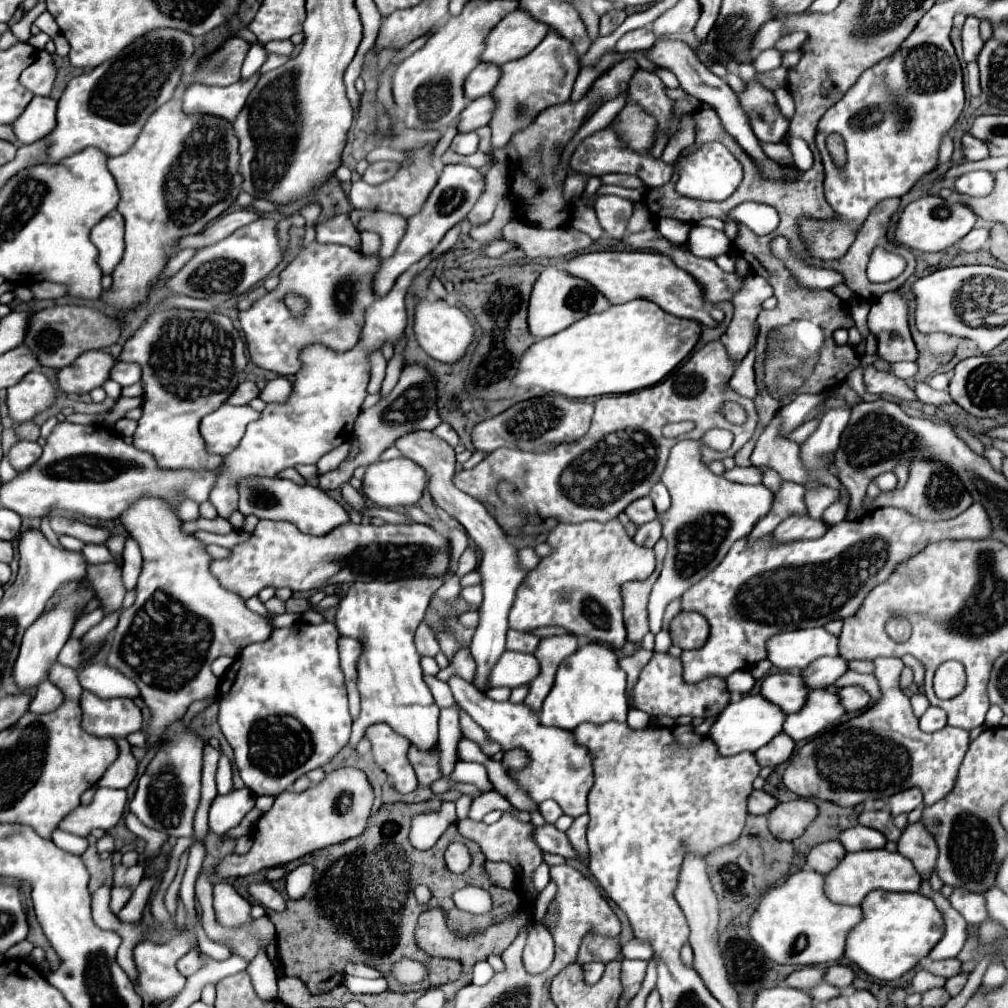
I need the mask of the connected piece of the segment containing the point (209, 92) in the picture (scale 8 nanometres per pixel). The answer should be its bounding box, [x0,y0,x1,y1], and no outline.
[184,75,260,121]

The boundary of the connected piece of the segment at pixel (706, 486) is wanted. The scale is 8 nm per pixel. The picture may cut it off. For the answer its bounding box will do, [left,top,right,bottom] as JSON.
[650,439,772,635]

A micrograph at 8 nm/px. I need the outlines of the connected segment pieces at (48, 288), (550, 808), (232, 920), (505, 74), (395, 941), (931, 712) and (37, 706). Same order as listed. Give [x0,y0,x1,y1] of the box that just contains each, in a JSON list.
[[30,281,66,299],[540,801,562,823],[214,883,252,927],[490,29,580,149],[266,799,522,993],[920,707,946,731],[30,679,64,713]]

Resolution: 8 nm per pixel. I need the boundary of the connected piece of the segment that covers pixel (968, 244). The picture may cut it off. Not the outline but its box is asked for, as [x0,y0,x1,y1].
[958,227,990,251]

